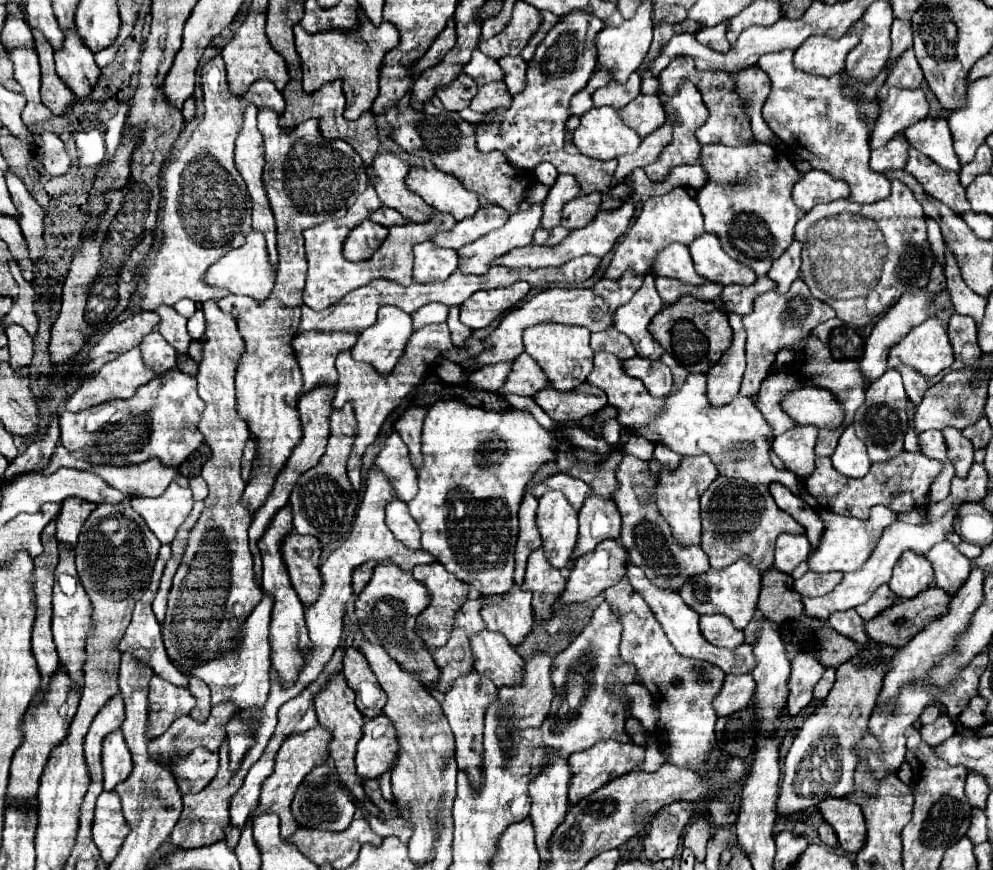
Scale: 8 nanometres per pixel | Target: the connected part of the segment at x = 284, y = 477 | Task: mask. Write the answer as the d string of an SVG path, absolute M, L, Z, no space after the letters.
M322 385L322 387L314 389L314 391L308 391L308 393L302 395L302 399L298 401L298 411L300 411L300 419L302 419L302 441L300 441L298 447L292 451L292 455L290 455L286 467L282 469L282 473L278 475L278 479L276 479L276 483L274 483L274 489L272 489L270 497L268 497L266 503L256 511L256 515L254 515L254 519L252 519L252 525L250 525L250 551L252 551L252 555L254 555L254 571L256 571L256 579L258 579L258 581L262 579L262 561L260 561L260 551L258 551L256 543L258 543L258 539L262 537L262 533L266 531L266 527L268 527L268 523L272 521L274 513L286 505L286 501L288 501L288 497L290 497L290 493L292 493L292 487L294 487L294 483L298 481L298 477L300 477L304 471L312 469L312 467L318 463L318 459L322 457L322 453L324 453L324 449L326 449L326 443L328 443L328 437L330 437L332 397L334 397L334 387Z

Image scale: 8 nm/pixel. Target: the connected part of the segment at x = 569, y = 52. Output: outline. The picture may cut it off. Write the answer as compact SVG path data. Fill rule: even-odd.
M570 13L546 35L536 49L534 59L528 63L528 85L522 93L514 95L510 109L490 111L482 123L476 125L478 149L502 151L508 161L518 169L534 169L544 161L550 161L560 175L572 175L584 193L610 193L616 197L616 187L610 191L610 183L616 171L616 161L596 161L584 155L568 155L564 151L564 127L568 121L568 103L572 95L586 87L596 67L594 37L604 23L592 13Z

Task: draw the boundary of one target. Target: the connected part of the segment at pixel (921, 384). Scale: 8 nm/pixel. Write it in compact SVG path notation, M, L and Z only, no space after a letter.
M900 365L898 371L900 371L902 379L904 379L904 387L906 387L908 399L918 405L918 403L922 401L924 393L926 393L926 389L928 389L932 383L930 383L926 377L922 377L920 373L916 373L916 371L912 371L910 367L906 367L906 365Z

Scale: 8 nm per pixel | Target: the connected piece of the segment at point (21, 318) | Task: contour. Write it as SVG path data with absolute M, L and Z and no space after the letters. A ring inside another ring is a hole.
M14 261L10 263L10 271L12 271L16 283L18 283L18 287L20 287L20 297L18 297L18 301L12 305L10 313L6 315L4 327L22 325L22 327L34 337L36 331L38 331L38 317L36 317L36 313L34 313L34 299L36 299L34 287L32 287L28 281L24 281L22 271L20 271L20 267L18 267Z

